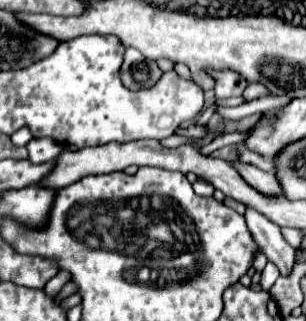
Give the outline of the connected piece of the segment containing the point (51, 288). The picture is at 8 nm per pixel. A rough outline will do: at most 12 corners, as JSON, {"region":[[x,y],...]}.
{"region":[[60,272],[44,286],[48,296],[56,294],[68,282],[68,274]]}

